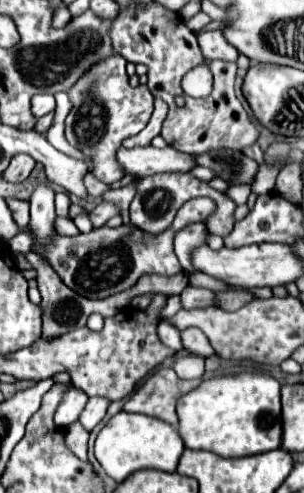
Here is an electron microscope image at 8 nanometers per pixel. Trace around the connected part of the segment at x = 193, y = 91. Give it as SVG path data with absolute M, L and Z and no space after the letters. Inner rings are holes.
M203 63L188 72L188 74L183 77L181 86L186 95L194 98L207 97L213 87L213 77L208 64Z

